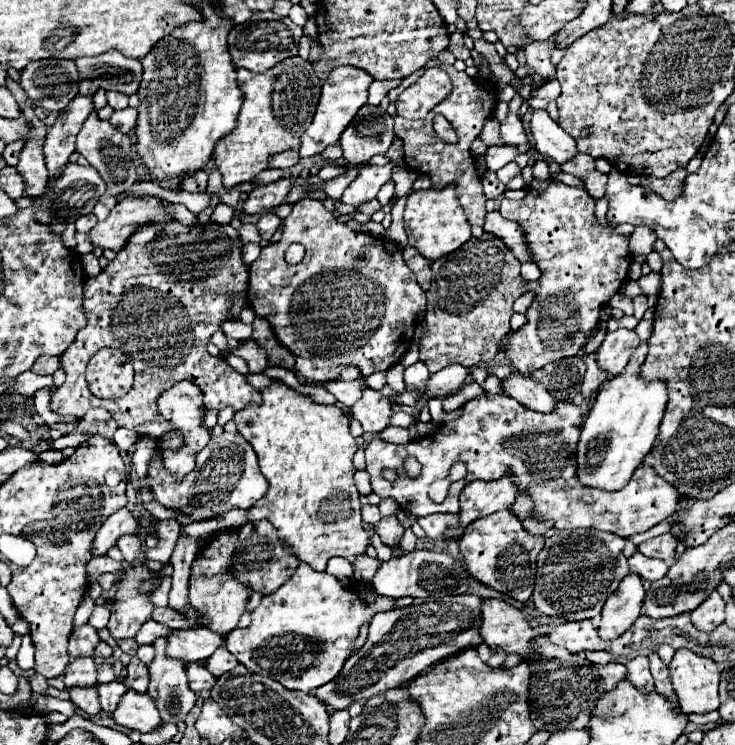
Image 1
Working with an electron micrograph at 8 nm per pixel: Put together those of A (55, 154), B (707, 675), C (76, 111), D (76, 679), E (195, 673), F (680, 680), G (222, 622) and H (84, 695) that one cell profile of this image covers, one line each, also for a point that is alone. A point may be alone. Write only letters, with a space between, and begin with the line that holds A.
A C
B F
D
E
G
H

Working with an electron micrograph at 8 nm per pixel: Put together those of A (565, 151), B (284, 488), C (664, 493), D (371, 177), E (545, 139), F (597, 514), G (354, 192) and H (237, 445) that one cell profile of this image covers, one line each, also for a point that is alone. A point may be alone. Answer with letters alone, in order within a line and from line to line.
A E
B
C F
D G
H

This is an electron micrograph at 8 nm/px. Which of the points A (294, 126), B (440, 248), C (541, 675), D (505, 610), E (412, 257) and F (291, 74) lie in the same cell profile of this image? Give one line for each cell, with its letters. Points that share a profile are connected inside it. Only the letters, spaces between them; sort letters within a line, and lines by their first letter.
A F
B
C D
E

